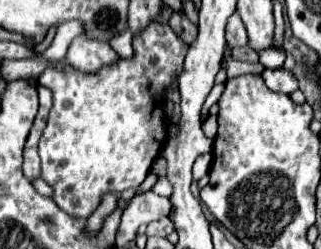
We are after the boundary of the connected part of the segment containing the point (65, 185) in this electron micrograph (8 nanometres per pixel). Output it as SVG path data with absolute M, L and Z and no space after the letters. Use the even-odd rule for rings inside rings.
M151 23L133 39L135 55L103 67L95 75L47 69L39 83L53 91L53 107L39 141L41 179L53 187L51 199L71 217L87 219L107 193L139 187L167 139L163 89L181 73L187 45L169 25Z

